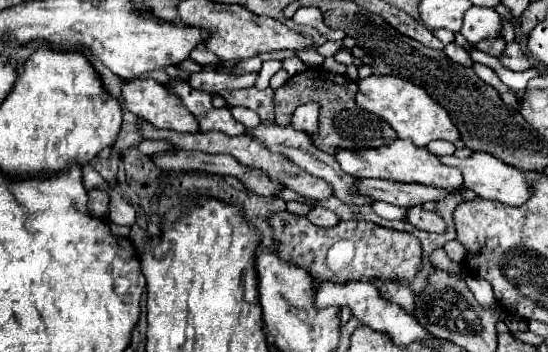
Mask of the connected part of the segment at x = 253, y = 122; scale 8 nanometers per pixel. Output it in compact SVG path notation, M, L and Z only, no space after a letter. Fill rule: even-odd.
M230 107L232 115L246 127L246 129L254 129L258 127L262 121L258 117L258 113L254 113L252 109L246 109L246 107Z

